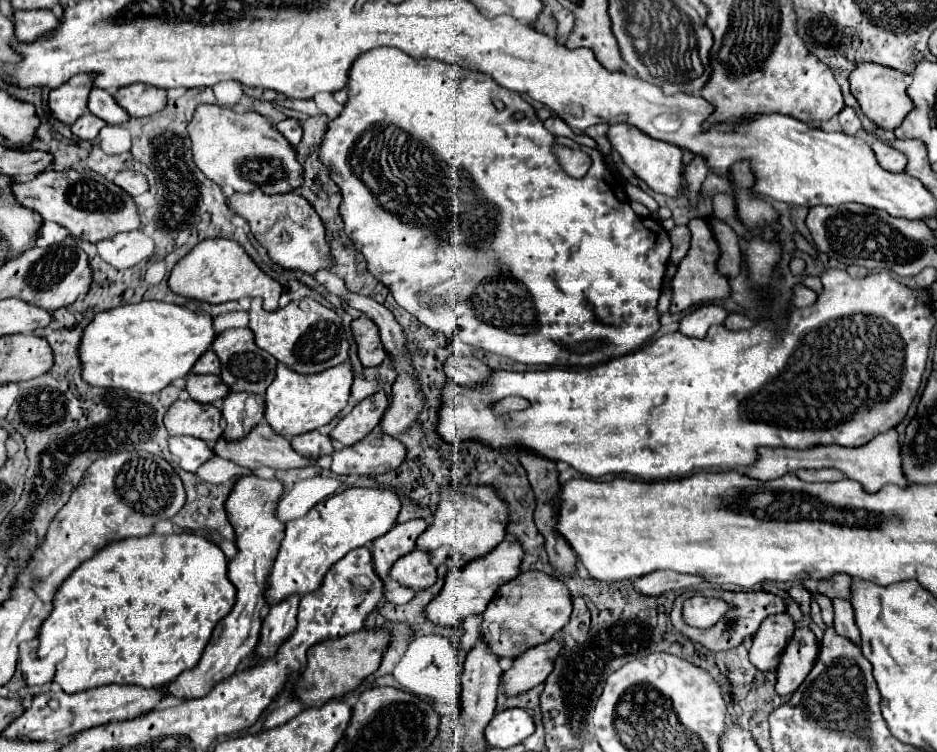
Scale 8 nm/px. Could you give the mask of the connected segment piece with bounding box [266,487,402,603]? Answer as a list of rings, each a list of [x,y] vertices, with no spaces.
[[[350,487],[332,495],[330,499],[320,501],[304,517],[288,521],[286,535],[270,571],[266,597],[276,603],[292,593],[316,591],[326,571],[348,551],[364,547],[366,543],[388,533],[396,525],[400,507],[400,497],[392,489]]]

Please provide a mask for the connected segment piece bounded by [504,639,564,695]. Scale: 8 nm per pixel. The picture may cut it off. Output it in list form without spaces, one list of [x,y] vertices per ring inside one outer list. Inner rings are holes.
[[[550,639],[548,643],[542,643],[538,647],[532,647],[524,655],[518,655],[514,659],[514,665],[504,673],[504,693],[506,695],[520,695],[522,691],[528,691],[540,683],[546,681],[546,677],[554,669],[554,659],[558,657],[558,649],[564,647],[564,641]]]

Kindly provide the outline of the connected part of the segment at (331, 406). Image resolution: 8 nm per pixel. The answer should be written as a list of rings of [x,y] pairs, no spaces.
[[[278,363],[276,379],[266,391],[266,421],[280,435],[300,435],[328,425],[350,401],[350,387],[354,381],[352,363],[342,363],[314,375],[294,373],[284,363]]]

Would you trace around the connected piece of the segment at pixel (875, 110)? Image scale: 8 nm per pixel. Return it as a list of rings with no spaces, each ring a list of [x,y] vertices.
[[[860,63],[856,71],[850,73],[850,89],[852,95],[856,97],[860,109],[864,115],[874,121],[876,127],[884,131],[892,131],[902,125],[902,121],[908,117],[908,113],[914,109],[914,101],[910,101],[906,93],[906,83],[904,83],[904,73],[896,71],[892,67],[876,65],[876,63]]]

